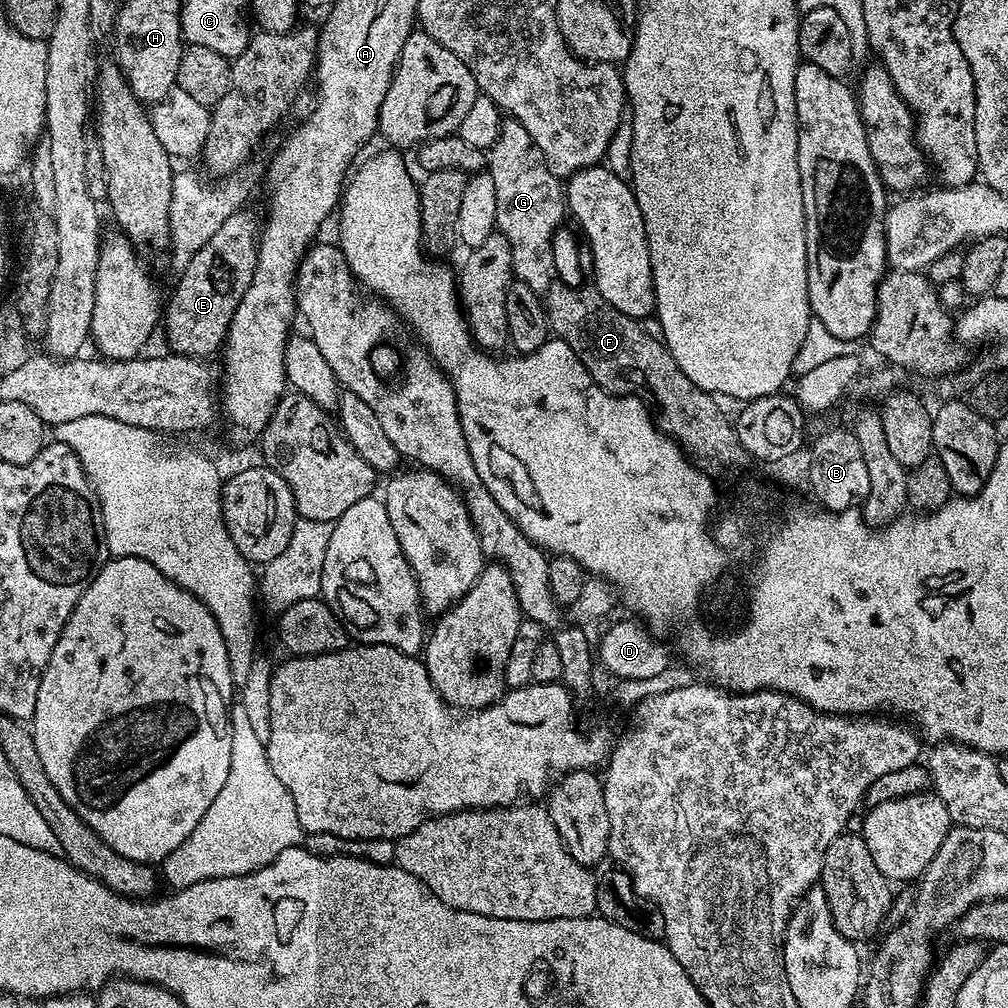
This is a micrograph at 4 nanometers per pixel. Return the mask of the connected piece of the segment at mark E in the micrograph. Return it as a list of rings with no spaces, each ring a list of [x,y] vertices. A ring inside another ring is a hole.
[[[241,210],[230,214],[214,238],[190,258],[188,265],[179,273],[176,289],[162,312],[162,320],[168,323],[168,344],[178,356],[209,358],[221,351],[228,338],[228,327],[246,292],[256,269],[256,245],[258,220]]]

